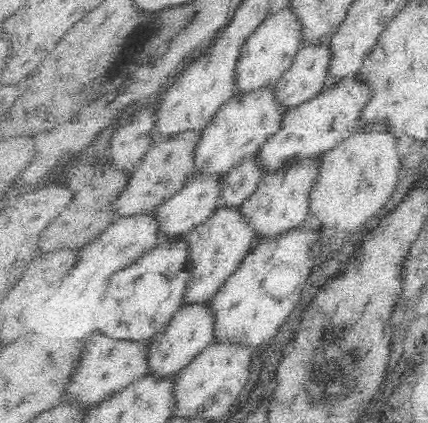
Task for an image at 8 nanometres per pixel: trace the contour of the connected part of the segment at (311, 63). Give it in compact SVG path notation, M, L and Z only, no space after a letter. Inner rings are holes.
M324 42L322 45L302 45L298 49L294 57L293 65L273 85L274 100L282 107L284 113L295 109L297 105L315 99L323 91L329 58L330 51L328 50L327 42Z

